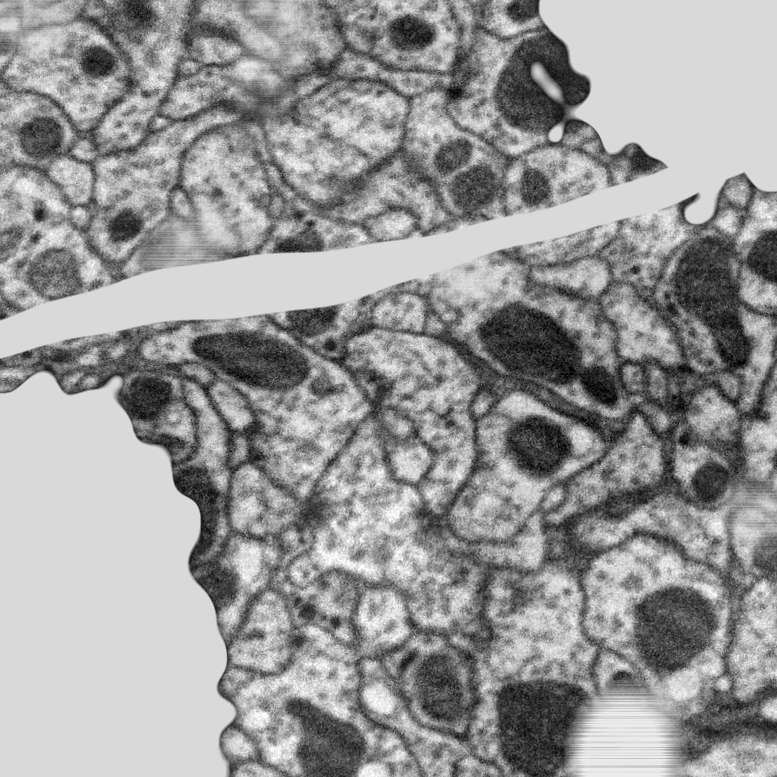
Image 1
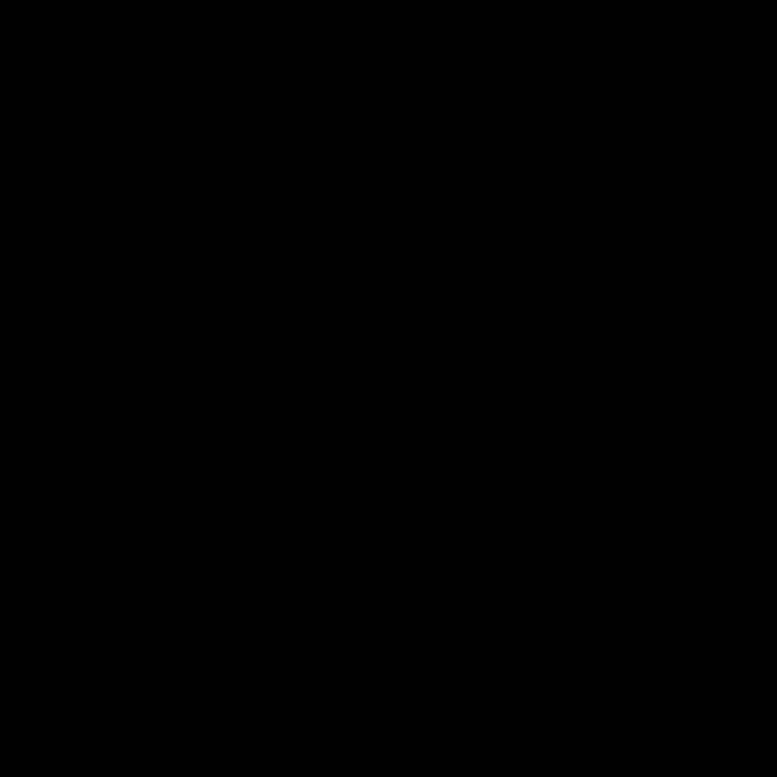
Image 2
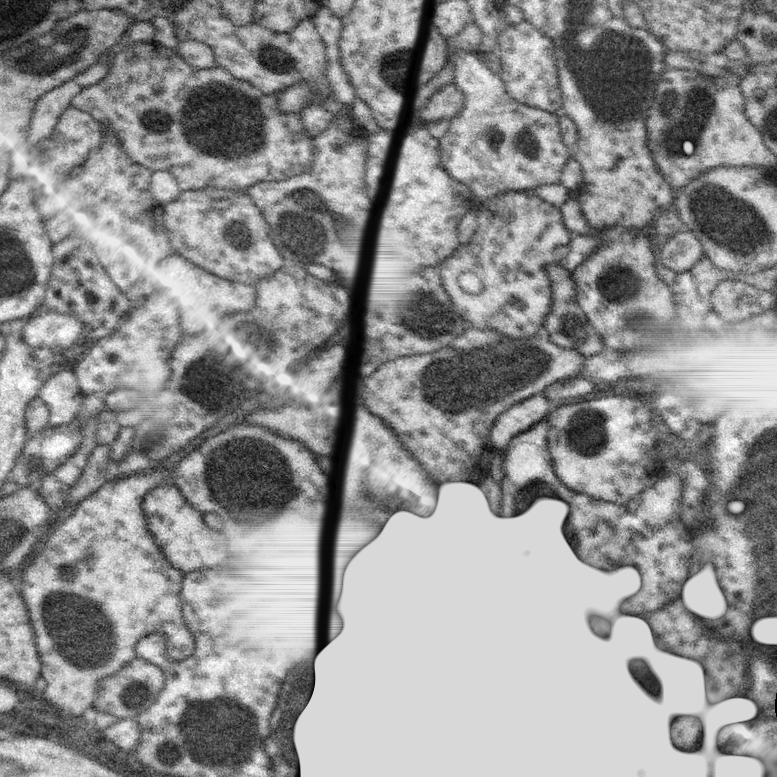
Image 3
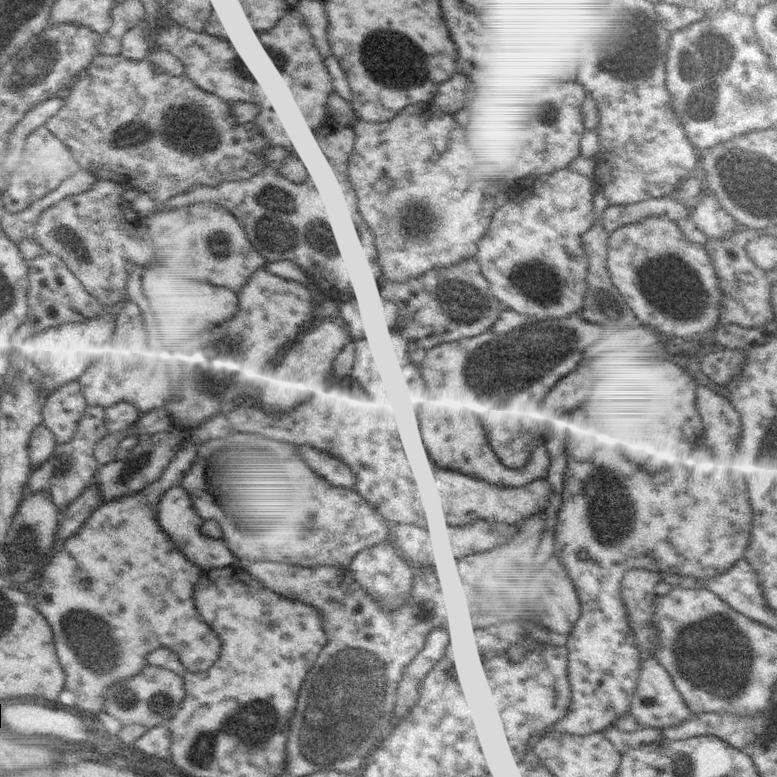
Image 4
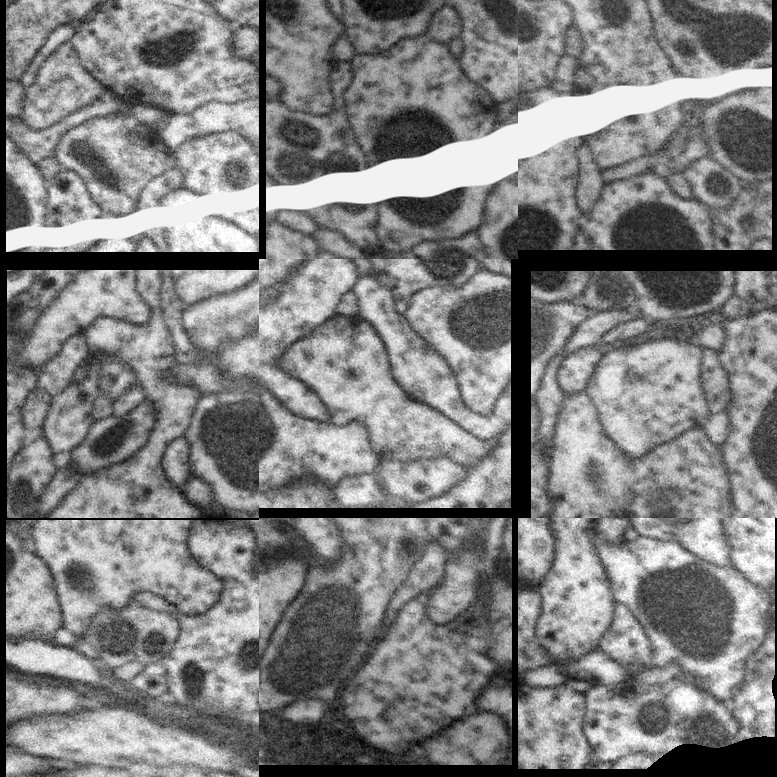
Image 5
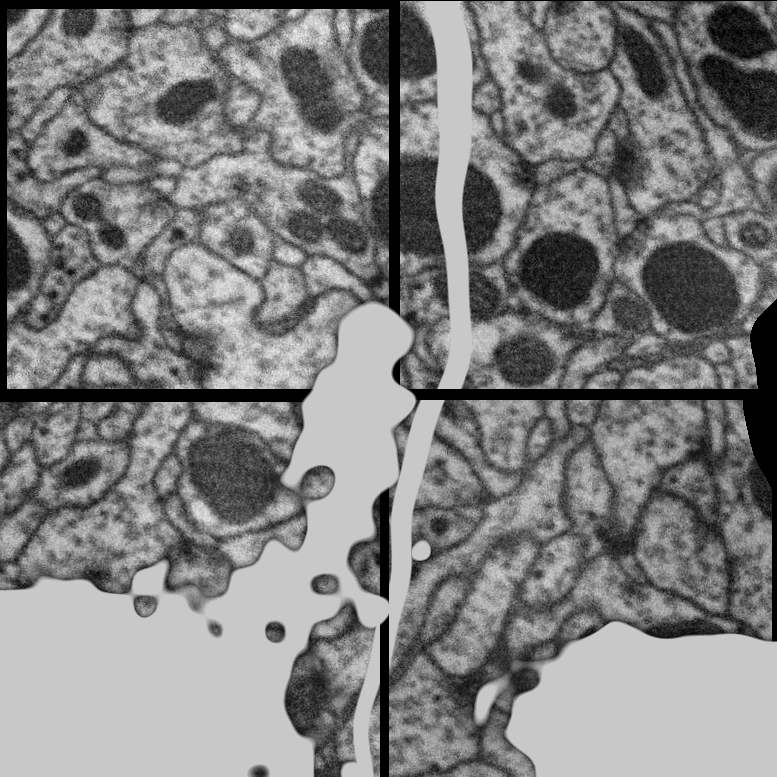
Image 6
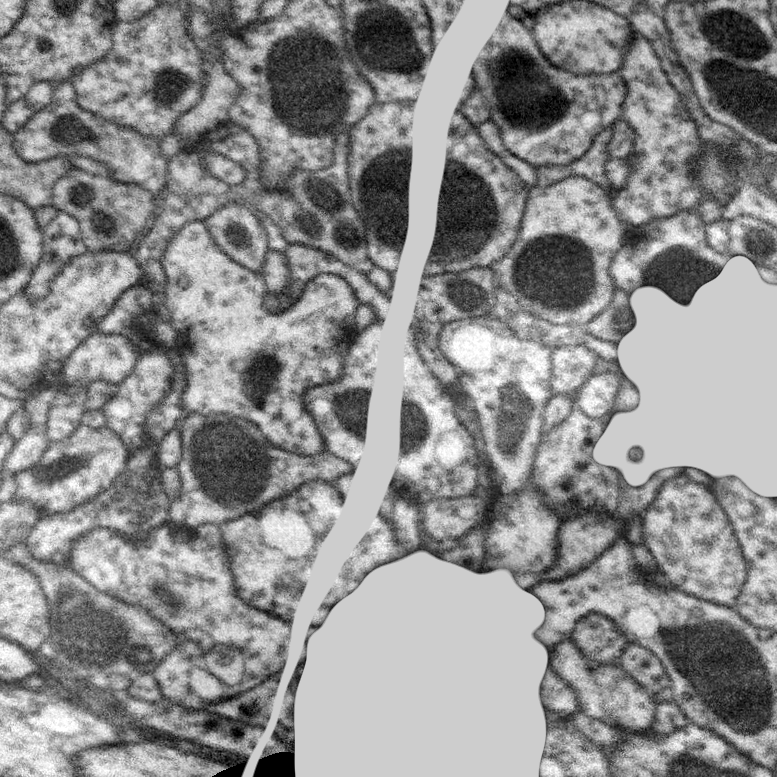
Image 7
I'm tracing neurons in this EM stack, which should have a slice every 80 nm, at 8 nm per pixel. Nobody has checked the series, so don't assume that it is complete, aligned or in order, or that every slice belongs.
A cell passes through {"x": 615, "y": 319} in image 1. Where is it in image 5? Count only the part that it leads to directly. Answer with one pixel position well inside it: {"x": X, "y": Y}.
{"x": 120, "y": 531}

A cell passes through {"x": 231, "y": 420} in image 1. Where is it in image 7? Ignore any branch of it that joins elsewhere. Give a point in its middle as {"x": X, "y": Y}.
{"x": 597, "y": 396}

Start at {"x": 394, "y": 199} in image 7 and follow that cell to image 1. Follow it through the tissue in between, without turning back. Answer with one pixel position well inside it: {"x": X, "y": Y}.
{"x": 348, "y": 127}

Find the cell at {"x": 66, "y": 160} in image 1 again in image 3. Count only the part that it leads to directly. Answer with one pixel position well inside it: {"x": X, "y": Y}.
{"x": 682, "y": 252}

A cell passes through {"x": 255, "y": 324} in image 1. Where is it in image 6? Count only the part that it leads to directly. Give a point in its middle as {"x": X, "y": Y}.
{"x": 515, "y": 361}

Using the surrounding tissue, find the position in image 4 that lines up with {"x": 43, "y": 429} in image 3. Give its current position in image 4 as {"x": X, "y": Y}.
{"x": 49, "y": 447}

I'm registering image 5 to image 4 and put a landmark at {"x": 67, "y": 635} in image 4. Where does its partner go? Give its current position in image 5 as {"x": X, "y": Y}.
{"x": 64, "y": 579}

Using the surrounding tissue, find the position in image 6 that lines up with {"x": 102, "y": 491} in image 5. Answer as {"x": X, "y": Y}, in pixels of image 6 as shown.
{"x": 87, "y": 510}

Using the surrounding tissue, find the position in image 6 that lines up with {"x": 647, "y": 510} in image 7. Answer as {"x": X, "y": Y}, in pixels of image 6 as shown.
{"x": 635, "y": 516}

